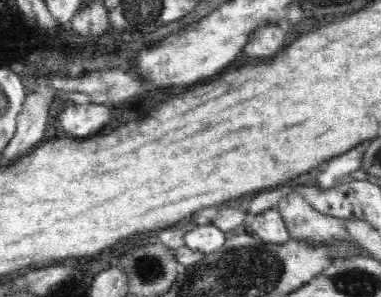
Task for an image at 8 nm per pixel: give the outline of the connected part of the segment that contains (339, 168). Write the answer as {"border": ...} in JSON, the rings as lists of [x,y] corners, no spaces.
{"border":[[[357,144],[353,149],[327,160],[327,167],[325,167],[324,172],[318,175],[316,185],[323,189],[329,189],[341,182],[351,180],[349,174],[362,167],[364,153],[359,150],[359,147],[361,145]]]}

